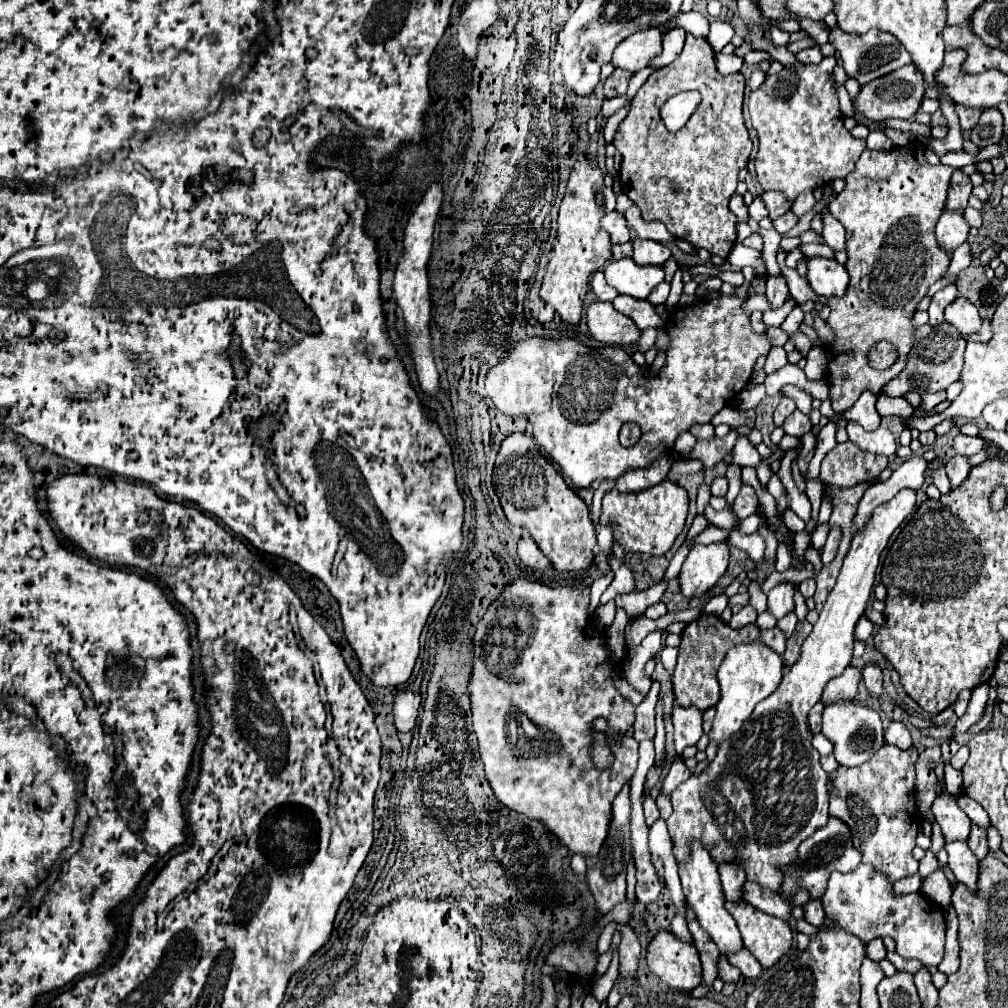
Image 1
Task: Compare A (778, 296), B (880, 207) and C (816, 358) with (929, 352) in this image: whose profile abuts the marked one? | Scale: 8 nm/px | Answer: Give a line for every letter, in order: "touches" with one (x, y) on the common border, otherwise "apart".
A: apart
B: touches (905, 364)
C: apart

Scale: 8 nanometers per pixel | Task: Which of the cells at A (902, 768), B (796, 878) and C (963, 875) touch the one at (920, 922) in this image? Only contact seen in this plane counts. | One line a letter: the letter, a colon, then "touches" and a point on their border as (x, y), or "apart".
A: touches (879, 869)
B: touches (834, 872)
C: apart

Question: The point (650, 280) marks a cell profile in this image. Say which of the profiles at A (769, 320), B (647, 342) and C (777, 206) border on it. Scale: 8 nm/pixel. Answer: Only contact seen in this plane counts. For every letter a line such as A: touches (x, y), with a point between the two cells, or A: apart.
A: apart
B: apart
C: apart

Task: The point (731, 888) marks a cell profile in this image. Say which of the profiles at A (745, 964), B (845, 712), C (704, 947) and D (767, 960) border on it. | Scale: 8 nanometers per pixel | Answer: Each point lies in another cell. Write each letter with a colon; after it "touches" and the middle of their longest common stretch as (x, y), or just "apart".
A: apart
B: apart
C: apart
D: touches (733, 902)

